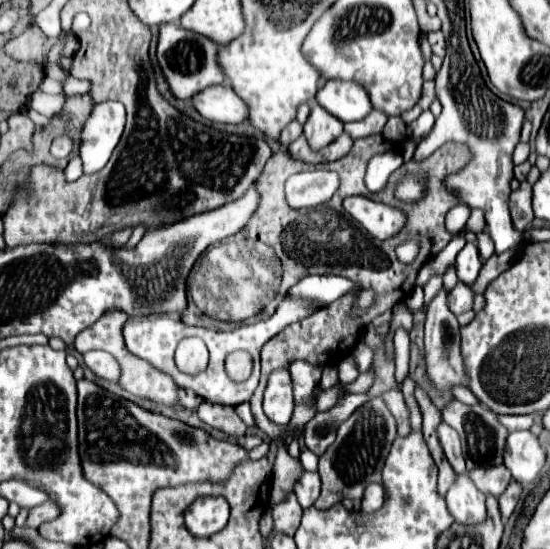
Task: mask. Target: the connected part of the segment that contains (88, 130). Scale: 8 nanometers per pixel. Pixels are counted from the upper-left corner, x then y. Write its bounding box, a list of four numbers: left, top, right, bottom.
[81,101,125,173]

